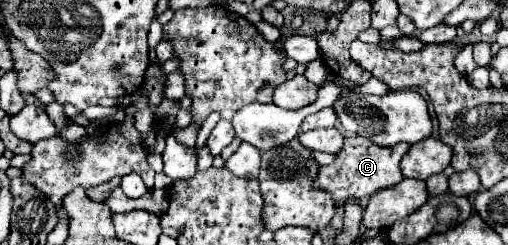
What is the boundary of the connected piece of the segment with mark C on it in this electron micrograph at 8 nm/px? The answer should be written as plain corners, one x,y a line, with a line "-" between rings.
347,136
343,148
335,154
335,160
329,166
319,166
313,188
327,190
333,196
335,206
343,206
349,198
369,198
371,194
391,188
403,180
399,162
409,150
409,144
397,144
395,148
379,148
363,136

